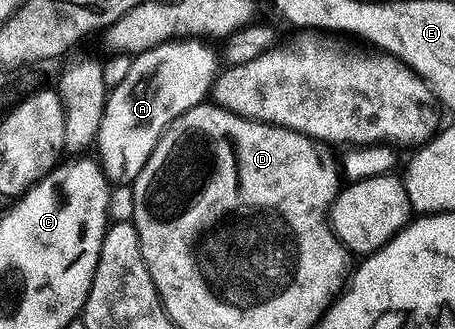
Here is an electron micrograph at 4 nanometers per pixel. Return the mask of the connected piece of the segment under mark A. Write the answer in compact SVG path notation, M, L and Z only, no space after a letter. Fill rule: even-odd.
M188 37L142 51L132 57L125 80L110 87L99 125L97 158L112 183L134 183L167 127L212 93L221 67L206 45L210 46L206 41Z

